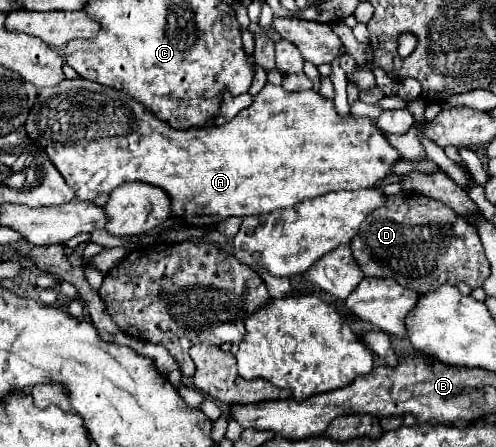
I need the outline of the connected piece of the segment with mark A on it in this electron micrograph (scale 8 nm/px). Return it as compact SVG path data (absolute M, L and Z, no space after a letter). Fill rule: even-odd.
M84 78L78 80L64 80L60 86L56 86L56 90L42 90L38 94L38 102L36 106L30 110L30 116L26 120L26 130L28 136L42 146L48 156L52 158L52 162L56 164L56 168L60 170L60 174L64 176L66 184L74 190L78 200L94 200L98 194L110 194L116 186L128 182L128 180L140 180L140 182L148 182L152 186L160 186L162 190L166 190L166 194L172 200L172 216L184 218L186 216L186 224L188 226L214 226L230 216L248 216L248 214L268 214L272 210L284 210L284 208L292 208L294 204L302 202L304 198L316 198L320 194L332 192L332 190L358 190L358 188L372 188L378 186L386 176L392 174L392 166L396 162L402 160L400 152L388 142L388 136L376 126L376 120L370 116L340 116L334 108L334 100L324 98L320 92L316 90L304 90L304 92L286 92L282 86L274 86L274 84L266 84L254 98L254 102L242 110L240 114L236 114L230 122L222 124L222 126L202 126L202 128L192 128L192 130L176 130L170 128L168 124L160 122L158 118L152 118L152 112L146 110L144 106L138 106L138 102L132 102L132 98L128 98L128 94L124 94L122 90L112 90L108 86L100 86L96 82L88 82Z

